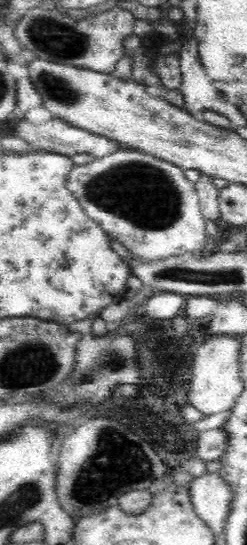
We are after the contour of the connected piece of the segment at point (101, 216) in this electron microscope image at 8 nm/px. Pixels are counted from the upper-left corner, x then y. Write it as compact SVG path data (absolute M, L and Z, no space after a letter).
M122 148L100 159L96 158L90 163L74 166L70 170L68 179L66 179L66 188L72 195L76 196L76 199L82 204L86 215L90 219L93 219L105 231L121 252L131 253L133 257L137 257L140 261L162 261L162 259L168 259L168 257L176 255L184 255L185 253L196 251L196 249L202 251L206 243L210 240L206 234L207 219L203 216L198 192L195 189L195 184L186 179L185 170L173 163L141 152L140 150Z

